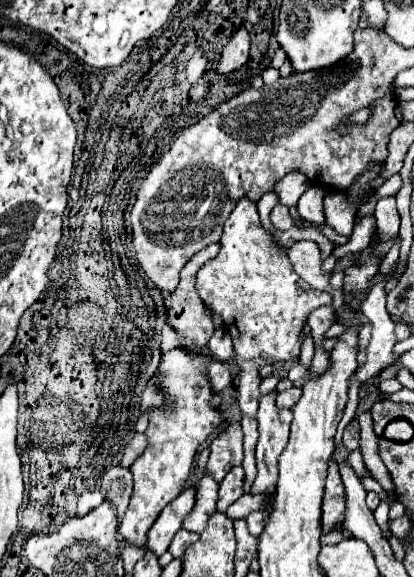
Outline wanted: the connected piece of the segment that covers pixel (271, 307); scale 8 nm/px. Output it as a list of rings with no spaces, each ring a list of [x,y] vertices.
[[[241,198],[237,202],[237,206],[233,208],[233,212],[229,214],[219,244],[221,244],[219,254],[199,268],[195,286],[197,286],[197,292],[203,298],[203,302],[207,302],[225,322],[225,330],[233,340],[235,362],[241,370],[239,372],[239,388],[237,388],[239,390],[239,406],[241,406],[243,414],[255,416],[257,408],[259,408],[259,398],[261,398],[259,368],[269,362],[291,360],[291,358],[299,356],[299,340],[297,338],[299,338],[303,322],[307,320],[309,312],[315,310],[317,306],[331,304],[331,296],[327,292],[305,292],[297,286],[299,276],[293,270],[293,264],[287,256],[287,248],[279,246],[275,242],[273,234],[263,228],[259,214],[257,214],[257,204],[251,202],[249,198]]]

